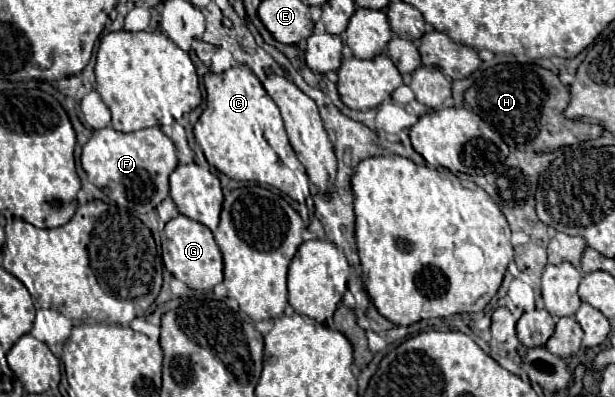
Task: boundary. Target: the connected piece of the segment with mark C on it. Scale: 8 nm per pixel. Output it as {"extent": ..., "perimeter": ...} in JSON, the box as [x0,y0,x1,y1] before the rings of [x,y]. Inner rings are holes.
{"extent":[193,64,309,203],"perimeter":[[[243,64],[221,74],[207,72],[207,106],[199,116],[193,134],[211,166],[233,180],[251,180],[269,184],[299,203],[309,196],[309,180],[303,164],[297,160],[279,114],[277,104],[265,92],[259,78]]]}

